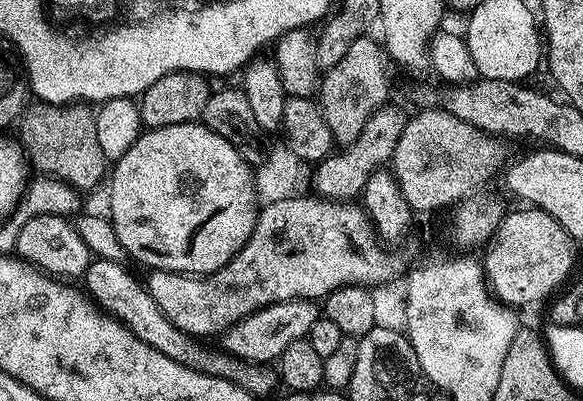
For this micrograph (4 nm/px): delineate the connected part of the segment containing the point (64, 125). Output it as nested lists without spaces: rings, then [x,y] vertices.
[[[28,104],[17,121],[17,140],[23,147],[26,160],[38,174],[54,177],[72,189],[86,193],[106,178],[109,162],[97,140],[95,113],[83,105],[86,104]]]

